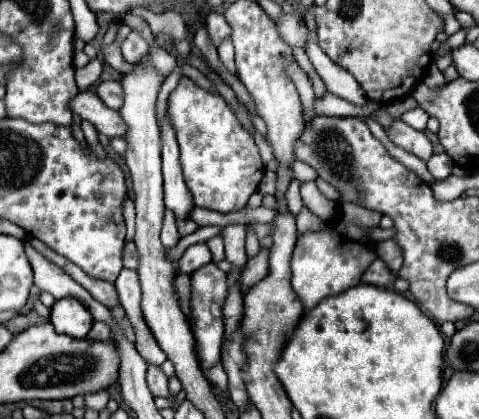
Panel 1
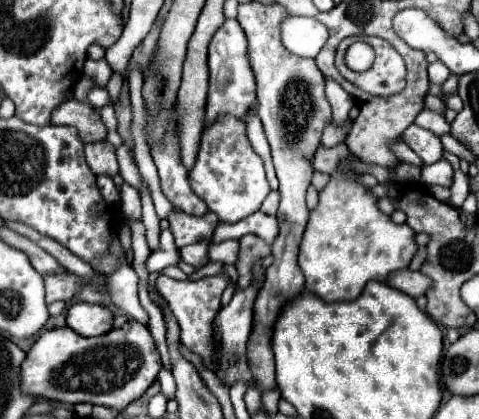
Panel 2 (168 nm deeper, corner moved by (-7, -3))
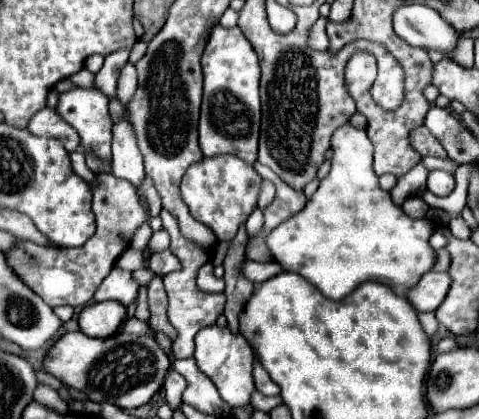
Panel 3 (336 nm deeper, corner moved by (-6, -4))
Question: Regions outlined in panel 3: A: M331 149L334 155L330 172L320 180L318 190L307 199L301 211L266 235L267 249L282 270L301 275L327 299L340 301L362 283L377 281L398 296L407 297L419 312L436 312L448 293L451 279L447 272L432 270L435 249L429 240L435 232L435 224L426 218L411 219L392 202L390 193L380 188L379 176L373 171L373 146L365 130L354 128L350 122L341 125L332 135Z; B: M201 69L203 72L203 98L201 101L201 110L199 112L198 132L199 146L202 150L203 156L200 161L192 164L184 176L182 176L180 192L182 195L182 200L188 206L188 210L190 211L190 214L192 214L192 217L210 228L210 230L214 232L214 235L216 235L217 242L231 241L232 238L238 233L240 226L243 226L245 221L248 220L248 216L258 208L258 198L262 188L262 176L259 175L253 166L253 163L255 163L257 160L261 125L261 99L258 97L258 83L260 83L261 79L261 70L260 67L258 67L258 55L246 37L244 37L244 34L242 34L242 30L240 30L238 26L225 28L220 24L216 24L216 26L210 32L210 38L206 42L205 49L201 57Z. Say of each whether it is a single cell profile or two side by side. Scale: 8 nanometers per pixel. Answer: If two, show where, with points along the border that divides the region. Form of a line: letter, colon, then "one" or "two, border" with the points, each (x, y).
A: two, border (431, 270), (427, 271), (417, 281), (406, 293), (406, 296)
B: two, border (203, 156), (227, 152), (233, 153), (252, 164)

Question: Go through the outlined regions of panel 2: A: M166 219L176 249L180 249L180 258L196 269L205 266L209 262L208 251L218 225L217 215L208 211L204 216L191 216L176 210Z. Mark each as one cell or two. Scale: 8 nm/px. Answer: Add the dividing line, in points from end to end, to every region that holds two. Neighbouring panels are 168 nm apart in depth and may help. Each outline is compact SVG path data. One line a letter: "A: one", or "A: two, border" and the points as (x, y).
A: two, border (210, 244), (201, 239), (198, 242), (187, 244), (180, 249)

